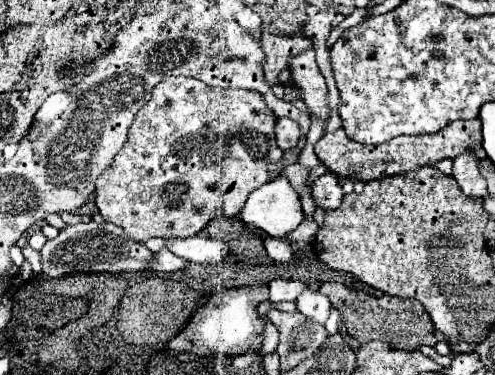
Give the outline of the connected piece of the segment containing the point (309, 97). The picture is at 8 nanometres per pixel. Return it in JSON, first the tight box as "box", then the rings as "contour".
{"box":[289,50,329,170],"contour":[[[313,50],[293,56],[289,60],[289,70],[291,70],[291,82],[301,90],[301,98],[313,114],[313,124],[307,134],[307,144],[299,156],[299,164],[313,170],[319,166],[319,158],[315,156],[313,146],[323,136],[323,126],[329,116],[329,108],[325,100],[325,80],[317,68]]]}

